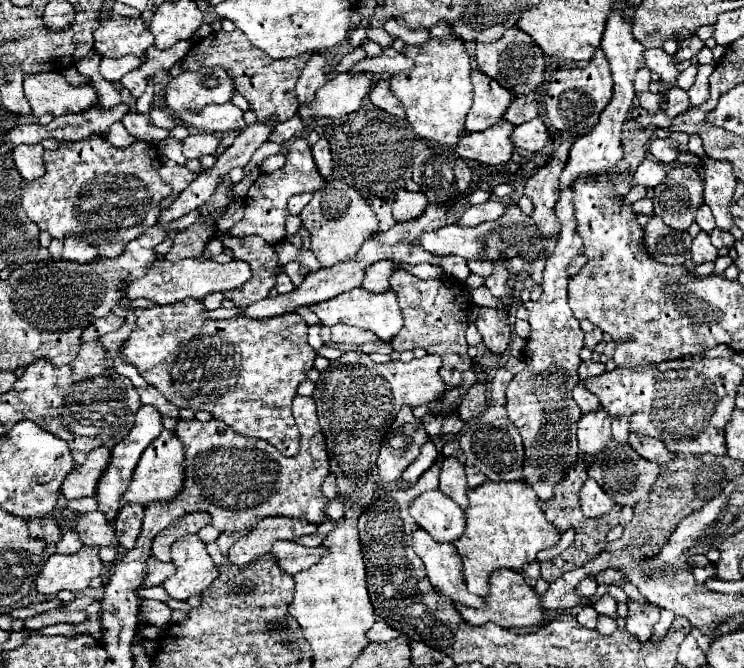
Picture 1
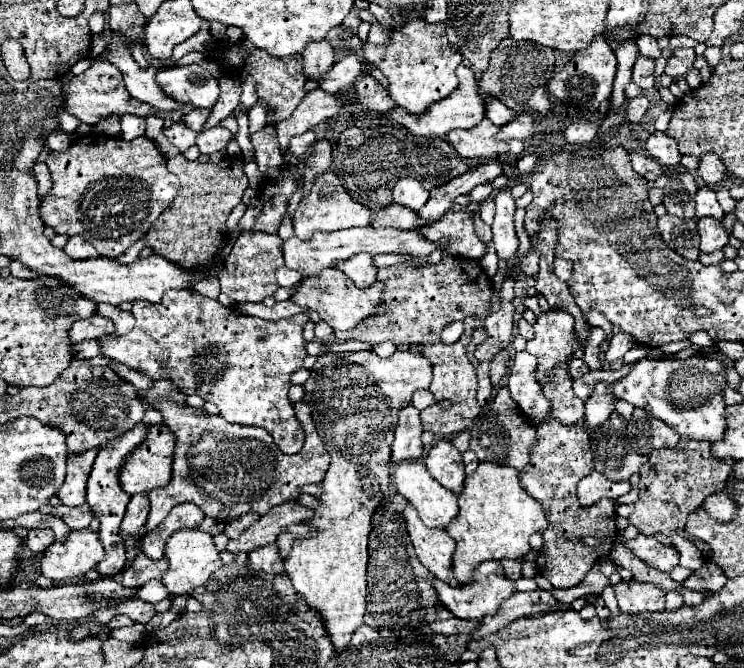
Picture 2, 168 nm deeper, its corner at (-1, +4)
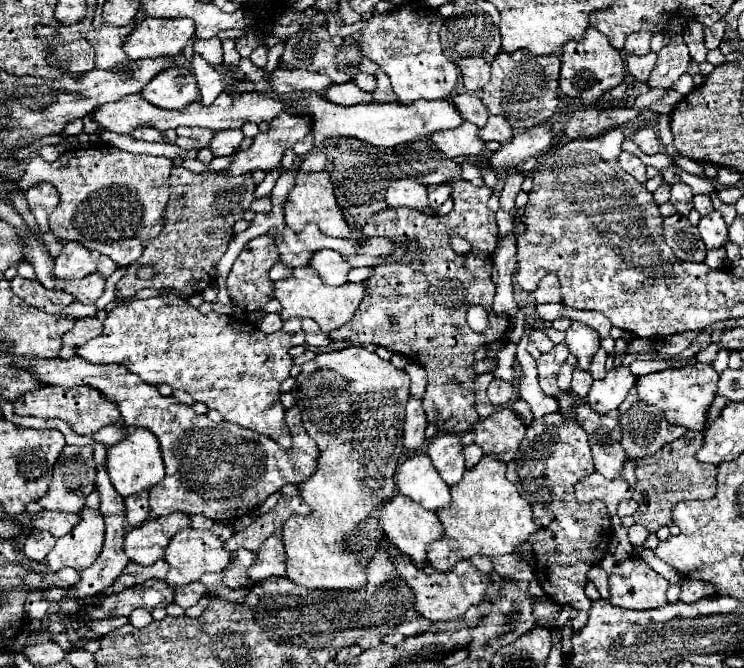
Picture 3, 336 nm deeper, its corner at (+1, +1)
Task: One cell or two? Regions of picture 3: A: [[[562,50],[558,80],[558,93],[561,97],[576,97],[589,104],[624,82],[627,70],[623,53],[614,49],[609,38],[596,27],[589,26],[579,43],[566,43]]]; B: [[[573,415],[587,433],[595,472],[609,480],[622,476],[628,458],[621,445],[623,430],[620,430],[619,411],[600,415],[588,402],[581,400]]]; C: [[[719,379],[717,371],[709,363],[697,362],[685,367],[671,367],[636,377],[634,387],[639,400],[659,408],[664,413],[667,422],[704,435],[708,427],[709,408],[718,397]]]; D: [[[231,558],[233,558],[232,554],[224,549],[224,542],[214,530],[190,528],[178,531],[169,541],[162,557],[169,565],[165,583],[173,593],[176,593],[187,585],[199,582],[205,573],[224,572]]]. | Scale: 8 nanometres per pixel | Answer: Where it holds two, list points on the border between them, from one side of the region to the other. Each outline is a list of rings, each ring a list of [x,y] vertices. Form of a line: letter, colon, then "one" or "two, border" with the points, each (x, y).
A: one
B: one
C: one
D: one

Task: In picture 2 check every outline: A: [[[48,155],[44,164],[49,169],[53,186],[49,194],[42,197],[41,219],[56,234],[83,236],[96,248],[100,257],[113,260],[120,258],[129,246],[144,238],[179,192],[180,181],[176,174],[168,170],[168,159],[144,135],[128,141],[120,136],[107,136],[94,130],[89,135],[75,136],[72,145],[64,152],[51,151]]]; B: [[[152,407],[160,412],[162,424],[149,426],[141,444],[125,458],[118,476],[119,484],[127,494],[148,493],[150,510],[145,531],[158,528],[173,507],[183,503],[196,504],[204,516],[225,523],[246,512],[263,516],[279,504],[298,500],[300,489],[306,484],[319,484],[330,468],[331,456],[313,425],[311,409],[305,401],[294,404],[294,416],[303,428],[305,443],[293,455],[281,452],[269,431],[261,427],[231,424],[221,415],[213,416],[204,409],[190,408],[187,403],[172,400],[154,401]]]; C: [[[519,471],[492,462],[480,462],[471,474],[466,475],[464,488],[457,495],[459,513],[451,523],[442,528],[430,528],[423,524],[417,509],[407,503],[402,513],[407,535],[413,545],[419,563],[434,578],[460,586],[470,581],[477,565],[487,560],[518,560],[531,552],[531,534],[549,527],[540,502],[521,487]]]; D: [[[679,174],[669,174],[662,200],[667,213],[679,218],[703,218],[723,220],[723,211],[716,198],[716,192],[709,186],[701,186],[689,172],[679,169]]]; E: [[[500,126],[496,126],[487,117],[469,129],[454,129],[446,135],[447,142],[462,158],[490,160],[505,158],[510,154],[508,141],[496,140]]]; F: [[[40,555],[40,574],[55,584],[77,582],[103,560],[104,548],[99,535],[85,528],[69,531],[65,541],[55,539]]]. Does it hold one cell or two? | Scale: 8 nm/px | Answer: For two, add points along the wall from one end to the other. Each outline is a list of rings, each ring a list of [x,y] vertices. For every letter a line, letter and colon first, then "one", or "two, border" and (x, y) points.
A: one
B: two, border (162, 422), (174, 439), (170, 475), (164, 485), (147, 492)
C: two, border (445, 529), (446, 533), (455, 543), (451, 557), (451, 568), (454, 577), (460, 583)
D: two, border (698, 187), (693, 197), (696, 217)
E: one
F: one

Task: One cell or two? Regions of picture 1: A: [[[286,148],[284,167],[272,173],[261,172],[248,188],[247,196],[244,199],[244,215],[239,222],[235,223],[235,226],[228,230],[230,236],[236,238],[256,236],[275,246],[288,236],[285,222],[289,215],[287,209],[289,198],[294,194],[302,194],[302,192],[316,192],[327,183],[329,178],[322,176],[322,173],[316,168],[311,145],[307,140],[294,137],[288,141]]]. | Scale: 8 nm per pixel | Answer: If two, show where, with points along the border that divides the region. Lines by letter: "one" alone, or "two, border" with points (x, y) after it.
A: one

